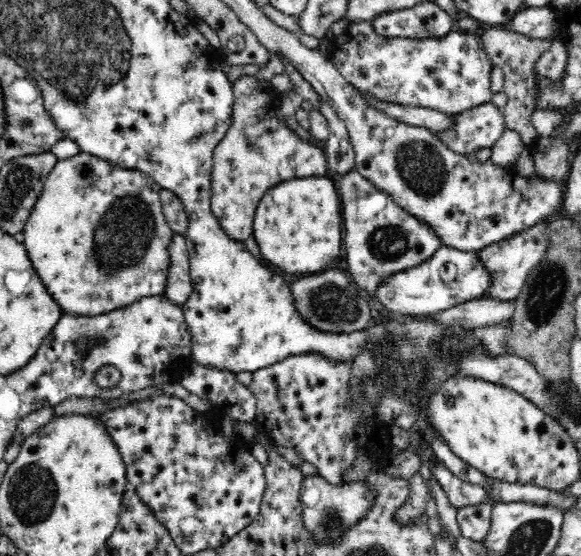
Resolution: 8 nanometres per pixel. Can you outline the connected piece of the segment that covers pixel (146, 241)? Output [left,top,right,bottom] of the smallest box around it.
[20,153,174,316]

